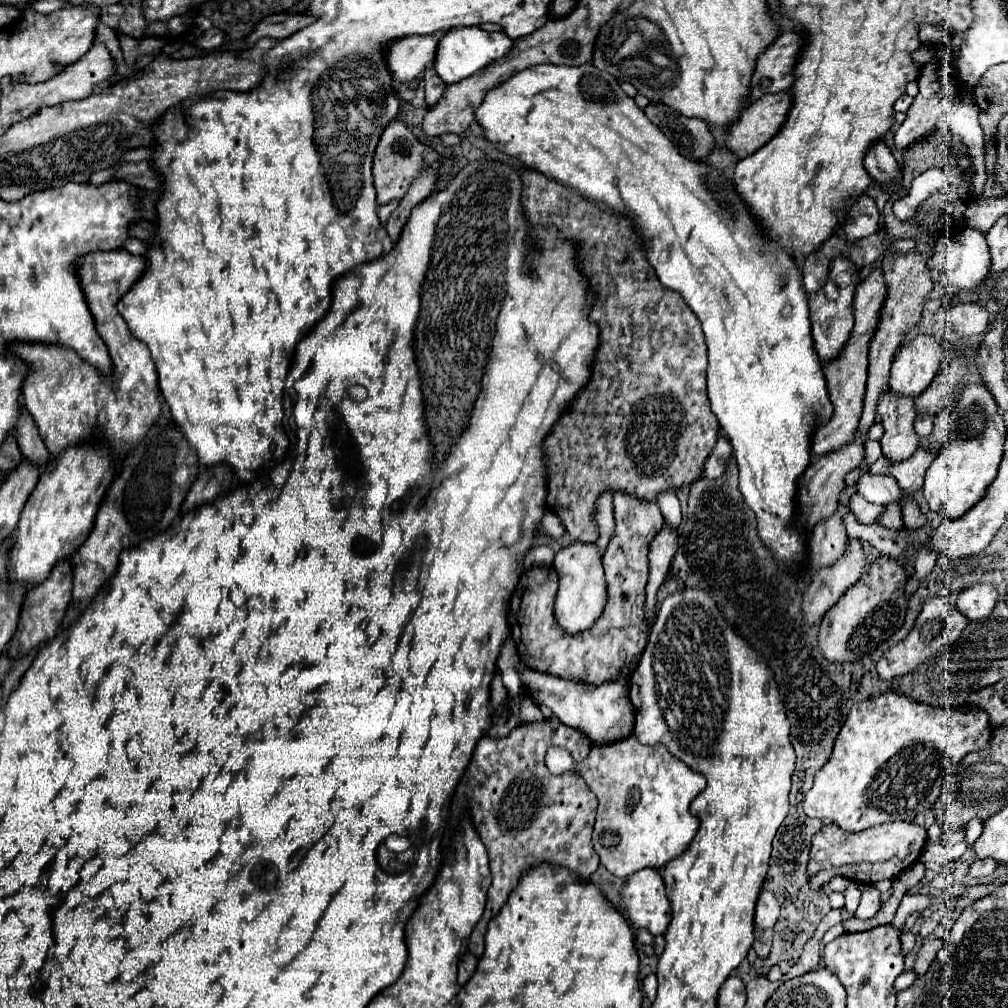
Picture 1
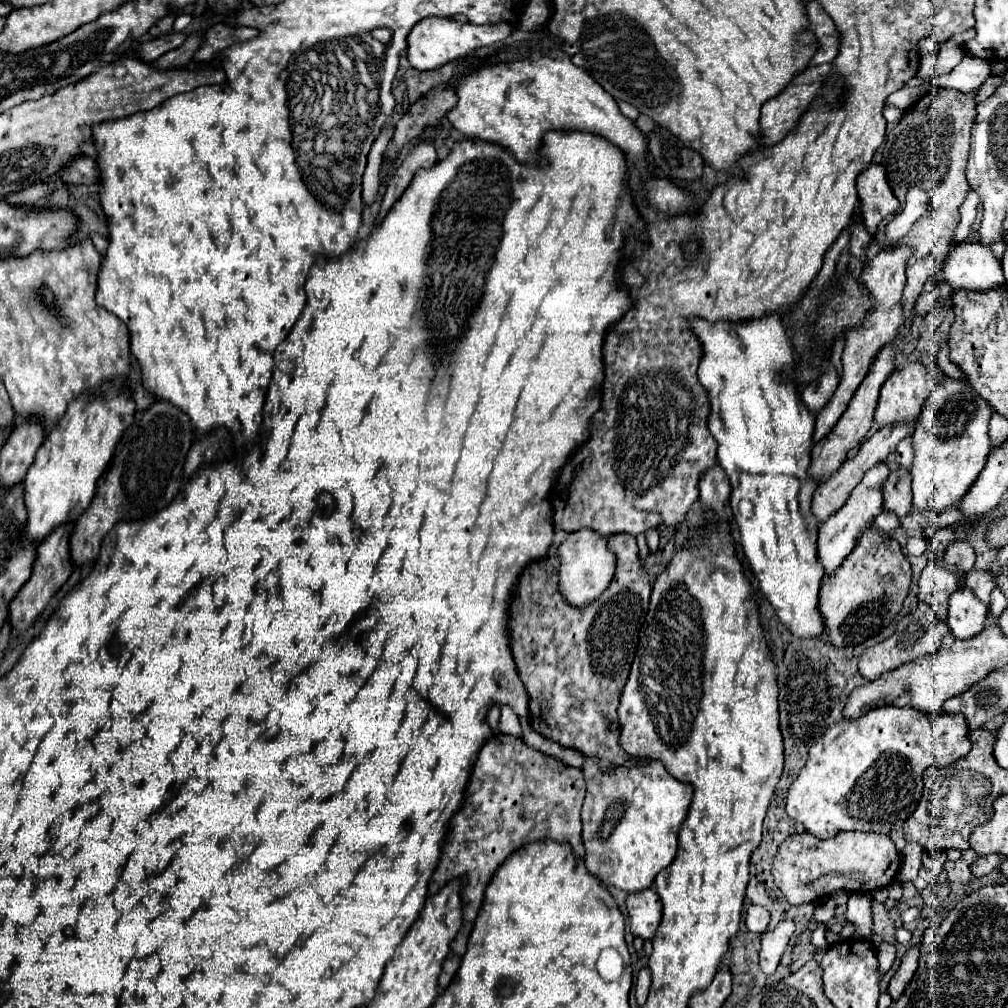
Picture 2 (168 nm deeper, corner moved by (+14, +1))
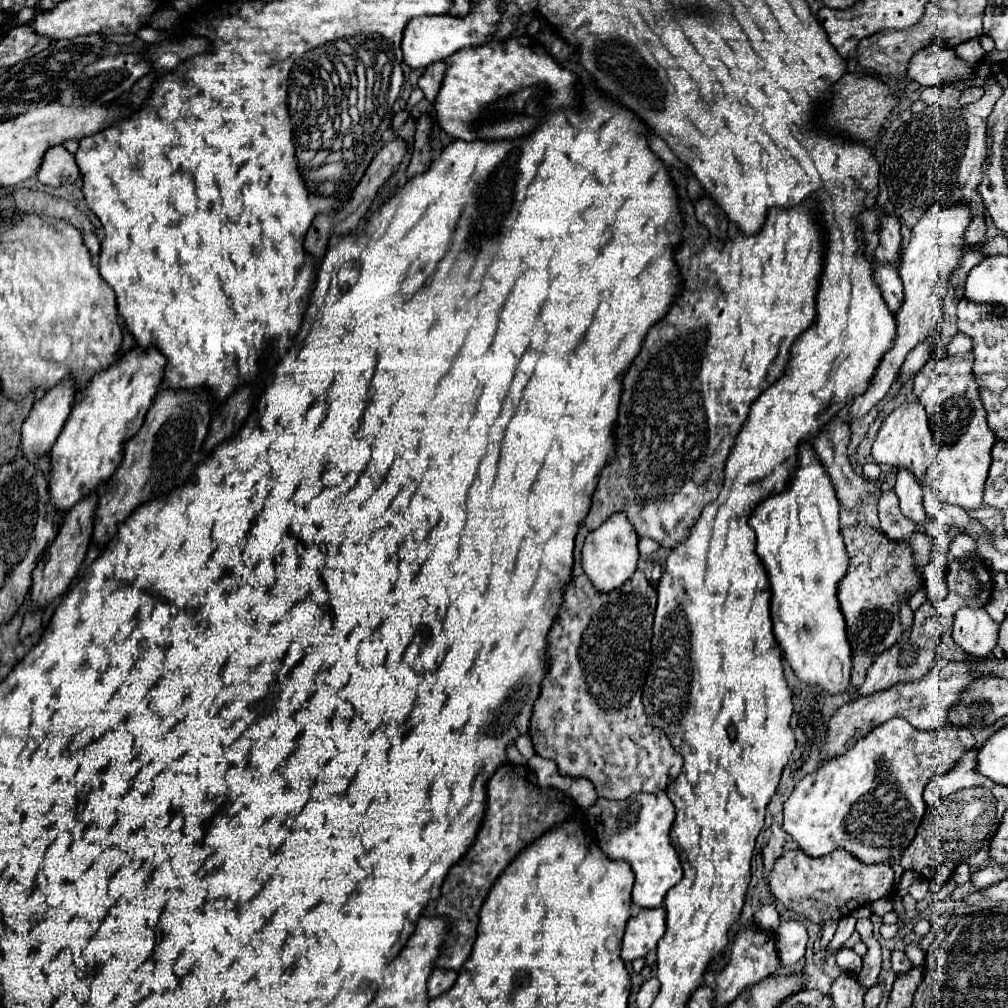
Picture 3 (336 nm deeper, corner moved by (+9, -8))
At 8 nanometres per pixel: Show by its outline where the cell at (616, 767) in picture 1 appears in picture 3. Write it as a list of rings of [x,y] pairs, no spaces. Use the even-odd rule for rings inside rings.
[[[664,790],[654,794],[636,794],[626,800],[598,800],[586,810],[588,826],[594,830],[600,848],[612,860],[626,860],[634,874],[632,904],[640,908],[658,908],[664,902],[666,892],[682,880],[682,866],[676,850],[670,844],[670,826],[674,822],[674,804]]]

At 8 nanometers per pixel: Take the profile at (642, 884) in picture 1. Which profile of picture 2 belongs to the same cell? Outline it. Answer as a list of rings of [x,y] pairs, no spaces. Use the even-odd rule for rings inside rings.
[[[653,887],[637,891],[627,895],[627,911],[629,911],[629,919],[631,919],[631,933],[635,937],[643,937],[643,939],[653,939],[659,921],[661,921],[661,899],[655,893]]]

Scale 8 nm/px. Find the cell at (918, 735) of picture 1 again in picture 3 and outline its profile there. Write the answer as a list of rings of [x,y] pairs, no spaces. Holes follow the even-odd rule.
[[[902,718],[888,720],[854,744],[844,756],[824,762],[814,774],[808,774],[798,782],[784,804],[784,832],[790,834],[802,852],[814,858],[842,848],[864,864],[888,864],[890,860],[902,856],[902,850],[906,850],[916,836],[916,828],[926,810],[926,802],[922,798],[926,784],[932,778],[950,772],[974,746],[976,740],[966,728],[944,726],[940,730],[922,732],[912,728]]]

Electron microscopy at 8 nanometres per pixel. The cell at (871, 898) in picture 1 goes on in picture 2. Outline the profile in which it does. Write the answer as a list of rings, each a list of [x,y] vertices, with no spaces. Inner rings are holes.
[[[851,893],[847,901],[845,917],[855,923],[857,939],[871,939],[873,923],[871,923],[871,895],[869,893]]]

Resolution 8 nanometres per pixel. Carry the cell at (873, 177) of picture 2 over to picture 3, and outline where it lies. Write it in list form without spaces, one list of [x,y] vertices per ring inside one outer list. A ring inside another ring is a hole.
[[[886,214],[882,216],[882,234],[880,234],[880,246],[874,252],[874,258],[880,264],[888,264],[894,270],[898,270],[898,258],[902,252],[902,236],[900,236],[900,224],[894,216]]]

